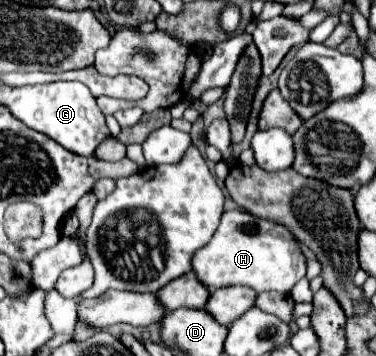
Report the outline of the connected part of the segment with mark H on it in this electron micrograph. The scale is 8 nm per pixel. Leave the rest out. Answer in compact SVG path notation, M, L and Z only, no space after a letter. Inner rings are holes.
M231 210L223 214L221 224L213 238L209 240L209 244L195 252L193 270L197 278L211 290L239 284L249 286L257 292L263 290L291 292L291 288L305 276L307 260L299 248L299 242L285 226L257 218L249 212Z

